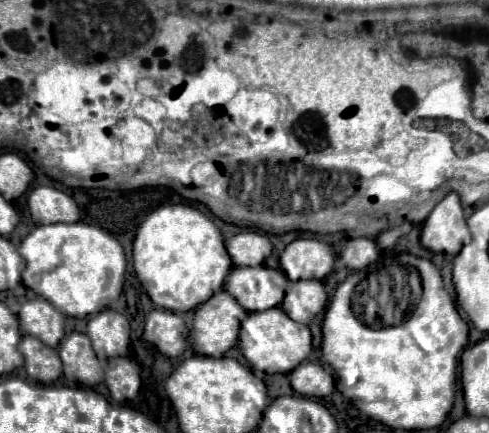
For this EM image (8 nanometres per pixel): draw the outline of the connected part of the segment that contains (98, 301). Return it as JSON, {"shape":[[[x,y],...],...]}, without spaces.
{"shape":[[[83,221],[35,226],[21,242],[19,254],[27,262],[23,284],[45,300],[51,300],[59,312],[71,318],[85,318],[101,312],[111,300],[119,298],[123,290],[127,266],[123,246],[115,236],[99,226]]]}

